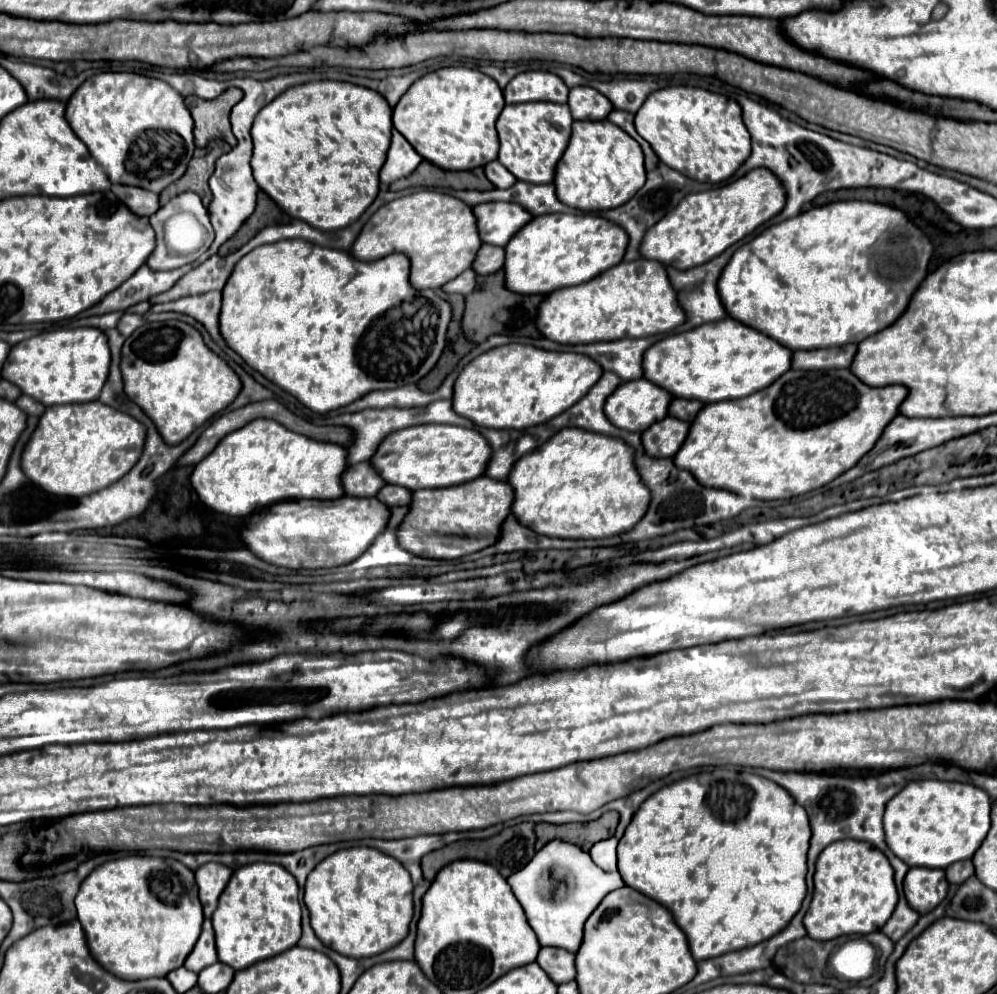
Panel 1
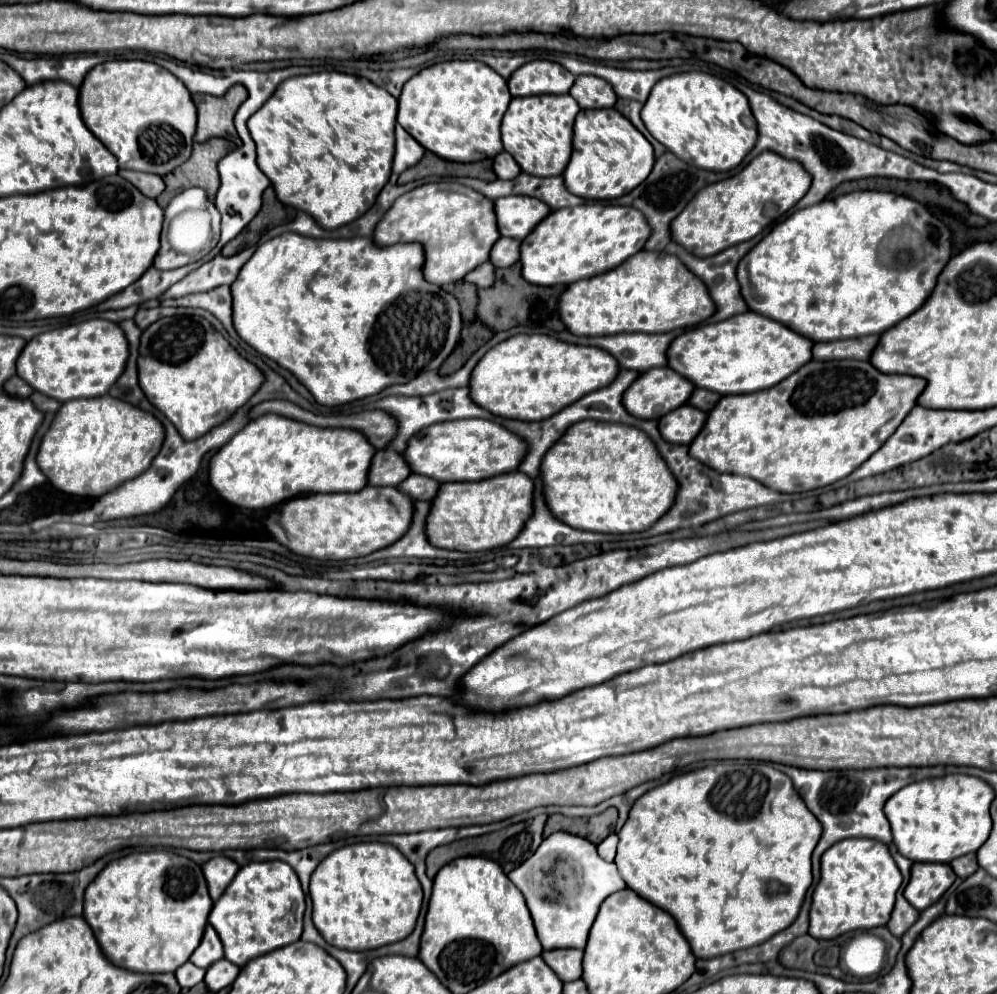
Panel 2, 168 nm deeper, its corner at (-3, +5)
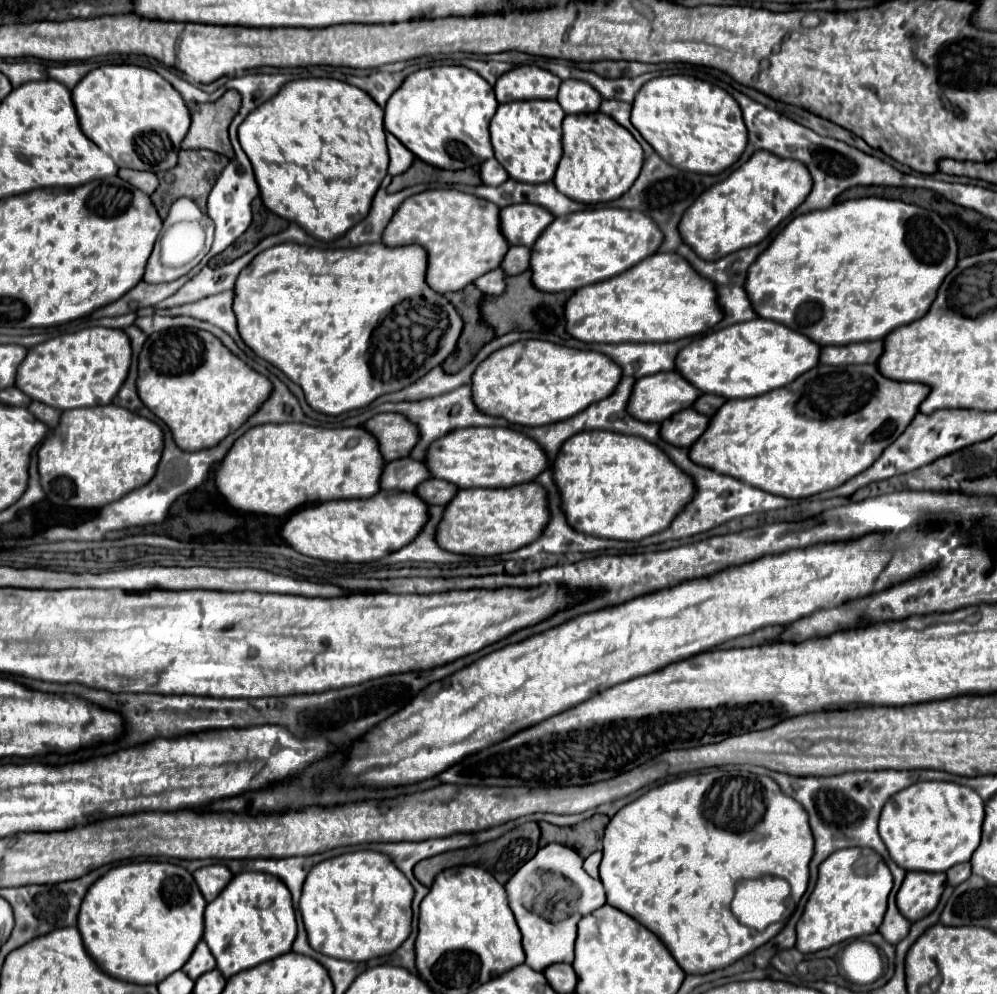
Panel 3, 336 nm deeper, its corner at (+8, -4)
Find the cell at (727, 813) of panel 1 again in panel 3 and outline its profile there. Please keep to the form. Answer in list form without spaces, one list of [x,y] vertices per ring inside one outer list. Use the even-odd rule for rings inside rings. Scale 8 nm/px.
[[[714,770],[714,772],[708,772],[708,774],[690,774],[690,776],[676,778],[676,780],[664,782],[664,784],[648,790],[638,800],[624,806],[608,822],[608,826],[604,828],[602,846],[604,846],[604,858],[600,862],[600,880],[602,880],[604,890],[606,890],[606,904],[616,906],[618,910],[630,914],[642,926],[646,926],[650,932],[654,932],[666,944],[666,948],[670,950],[670,954],[674,956],[674,960],[680,964],[680,968],[686,974],[708,974],[708,972],[726,968],[726,966],[734,964],[736,960],[744,958],[746,954],[754,952],[762,944],[766,944],[770,938],[774,938],[784,928],[784,924],[774,924],[774,926],[768,926],[764,932],[754,932],[754,930],[742,926],[740,922],[736,922],[736,918],[730,910],[730,900],[734,898],[734,886],[740,880],[754,880],[754,878],[760,878],[764,874],[770,874],[770,876],[778,876],[778,878],[788,880],[790,888],[792,888],[792,898],[800,900],[804,896],[806,888],[808,888],[808,880],[810,880],[808,864],[814,856],[814,838],[812,838],[812,830],[810,830],[810,824],[808,824],[806,810],[802,810],[802,806],[798,802],[794,802],[794,798],[782,794],[780,786],[772,778],[756,776],[756,774],[740,772],[740,770],[734,770],[734,772]]]

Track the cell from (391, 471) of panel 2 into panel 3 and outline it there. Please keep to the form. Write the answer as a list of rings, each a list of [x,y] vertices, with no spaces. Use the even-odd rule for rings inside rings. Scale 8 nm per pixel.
[[[402,458],[386,464],[382,474],[382,490],[414,492],[426,480],[430,480],[430,474],[426,474],[426,466],[422,466],[422,462]]]

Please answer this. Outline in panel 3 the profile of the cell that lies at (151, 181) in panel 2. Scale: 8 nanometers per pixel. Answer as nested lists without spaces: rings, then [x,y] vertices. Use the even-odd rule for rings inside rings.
[[[120,168],[120,178],[126,178],[132,186],[138,190],[152,194],[158,188],[158,178],[154,172],[142,172],[142,170],[130,170],[130,168]]]

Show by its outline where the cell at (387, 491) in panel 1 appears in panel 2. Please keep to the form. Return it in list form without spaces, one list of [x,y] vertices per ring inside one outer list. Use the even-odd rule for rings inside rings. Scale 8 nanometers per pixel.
[[[411,475],[401,485],[397,485],[397,489],[407,493],[415,501],[431,501],[439,489],[439,481],[423,475]]]

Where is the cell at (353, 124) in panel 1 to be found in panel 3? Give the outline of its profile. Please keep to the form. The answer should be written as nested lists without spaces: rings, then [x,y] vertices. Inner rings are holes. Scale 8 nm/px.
[[[304,78],[282,86],[282,90],[258,106],[238,128],[242,150],[252,162],[260,198],[274,214],[296,222],[318,240],[332,242],[366,218],[370,202],[388,172],[388,150],[384,136],[384,110],[364,90],[332,80]]]

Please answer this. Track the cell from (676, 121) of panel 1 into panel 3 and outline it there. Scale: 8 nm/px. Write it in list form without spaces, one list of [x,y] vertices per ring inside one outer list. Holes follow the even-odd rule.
[[[694,76],[648,80],[634,98],[632,126],[668,164],[698,174],[720,174],[730,168],[748,142],[738,102],[726,90]]]

